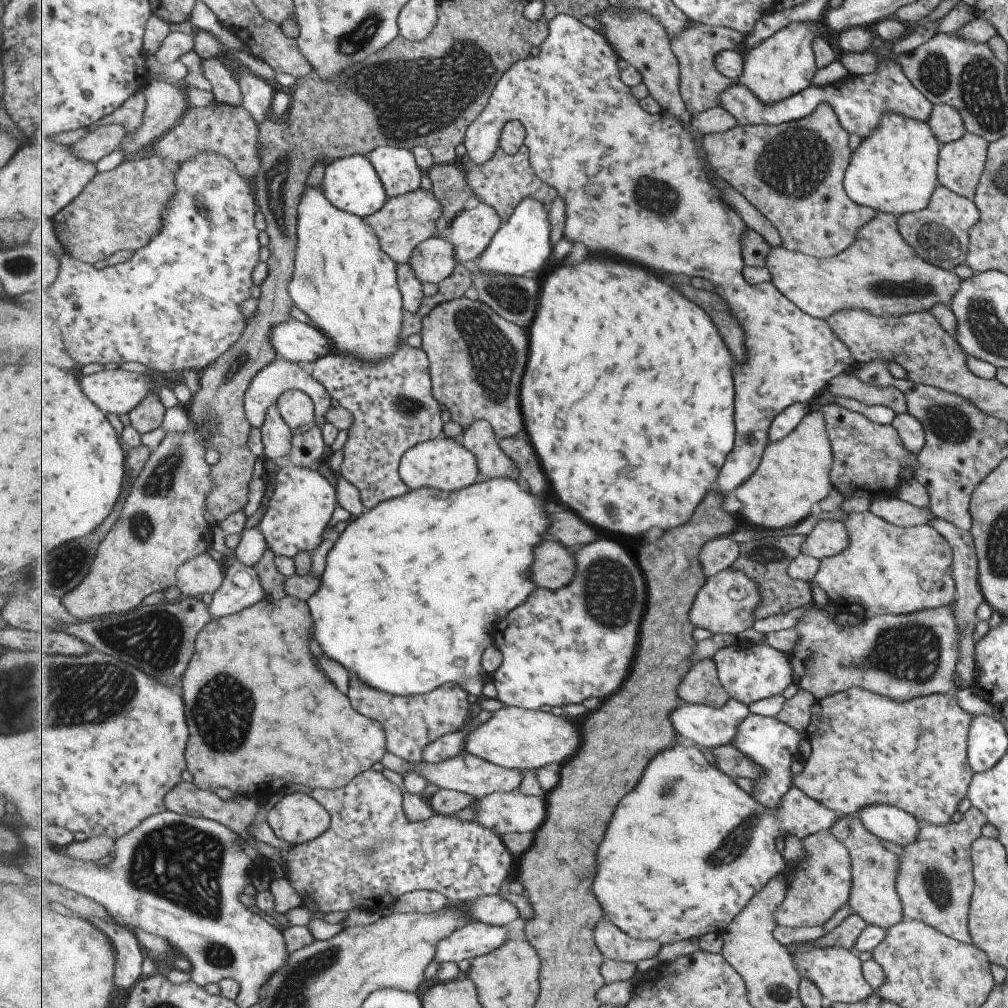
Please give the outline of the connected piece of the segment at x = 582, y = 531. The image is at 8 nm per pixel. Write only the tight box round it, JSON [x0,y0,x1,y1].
[551,510,597,549]

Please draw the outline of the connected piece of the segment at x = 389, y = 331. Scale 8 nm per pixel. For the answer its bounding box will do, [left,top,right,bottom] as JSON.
[290,187,405,363]

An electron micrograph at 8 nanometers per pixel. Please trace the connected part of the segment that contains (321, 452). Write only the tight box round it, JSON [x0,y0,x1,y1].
[289,420,330,467]

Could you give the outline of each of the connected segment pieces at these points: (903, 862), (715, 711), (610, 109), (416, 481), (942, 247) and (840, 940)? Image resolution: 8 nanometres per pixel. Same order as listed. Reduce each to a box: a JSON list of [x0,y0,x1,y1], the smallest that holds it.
[[895,806,985,944],[671,698,749,749],[464,14,860,495],[400,436,482,491],[896,184,979,270],[810,912,866,951]]

